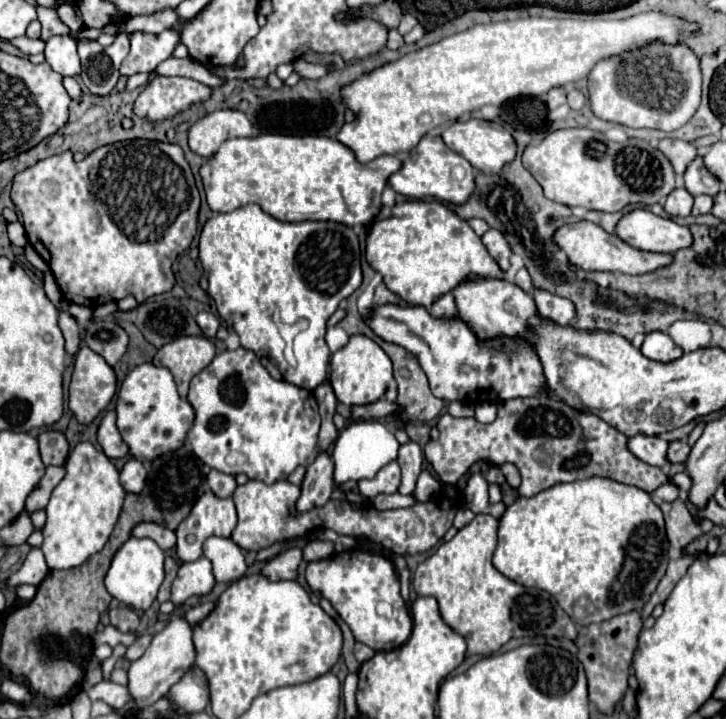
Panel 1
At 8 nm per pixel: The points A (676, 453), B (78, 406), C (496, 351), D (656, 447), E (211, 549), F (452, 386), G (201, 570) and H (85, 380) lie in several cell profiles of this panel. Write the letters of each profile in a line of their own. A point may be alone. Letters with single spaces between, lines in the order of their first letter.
A
B H
C F
D
E
G

